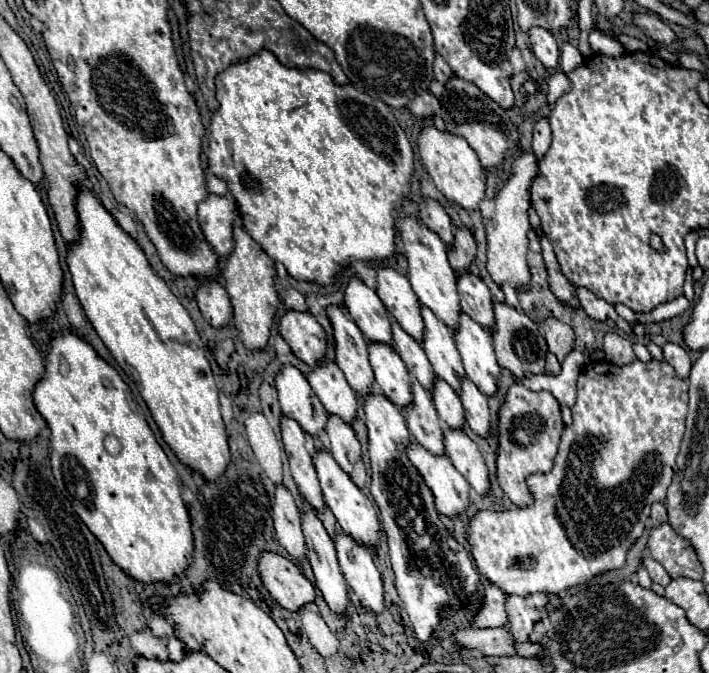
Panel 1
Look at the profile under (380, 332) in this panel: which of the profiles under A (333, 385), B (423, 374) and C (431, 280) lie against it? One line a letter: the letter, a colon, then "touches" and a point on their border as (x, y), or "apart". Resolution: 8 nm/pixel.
A: apart
B: touches (391, 333)
C: apart

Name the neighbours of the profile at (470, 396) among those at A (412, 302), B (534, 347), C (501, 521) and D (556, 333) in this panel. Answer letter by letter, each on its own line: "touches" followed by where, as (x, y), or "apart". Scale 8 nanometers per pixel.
A: apart
B: apart
C: apart
D: apart

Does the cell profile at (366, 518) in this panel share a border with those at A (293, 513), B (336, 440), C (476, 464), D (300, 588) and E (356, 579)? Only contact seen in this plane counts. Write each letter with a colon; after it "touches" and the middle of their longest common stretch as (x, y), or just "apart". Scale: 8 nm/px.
A: apart
B: touches (337, 463)
C: apart
D: apart
E: touches (355, 539)

